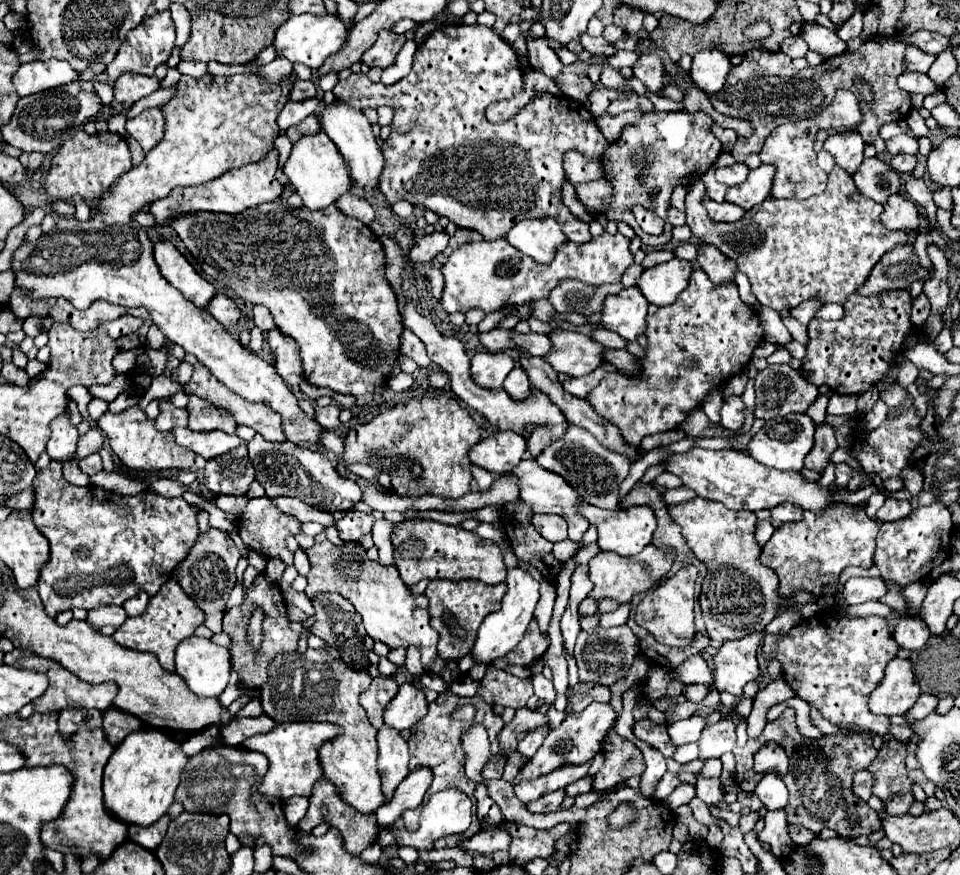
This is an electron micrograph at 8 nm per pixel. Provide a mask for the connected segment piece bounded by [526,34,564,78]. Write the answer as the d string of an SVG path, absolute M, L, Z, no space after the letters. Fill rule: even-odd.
M526 34L526 38L528 38L528 60L530 60L530 66L536 72L542 72L542 74L546 74L550 78L556 78L562 72L564 64L556 56L554 48L548 46L550 42L546 38L530 40L528 34Z

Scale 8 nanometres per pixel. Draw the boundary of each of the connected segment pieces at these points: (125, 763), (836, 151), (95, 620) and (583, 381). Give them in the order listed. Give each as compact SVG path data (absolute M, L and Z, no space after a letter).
M142 728L130 732L116 746L104 768L104 804L108 806L108 810L116 818L140 826L150 826L162 814L166 814L166 810L174 802L180 774L188 764L188 756L180 746L182 742L164 730Z
M856 130L830 134L824 142L824 150L830 152L840 168L854 174L864 160L864 140Z
M98 606L98 608L88 610L86 622L96 632L100 632L104 636L112 636L126 618L128 618L128 614L122 606Z
M604 362L600 368L596 368L594 372L586 374L586 376L566 378L562 386L564 386L564 390L570 392L570 394L574 394L574 396L578 396L578 398L586 398L588 392L590 392L594 386L598 386L598 382L600 382L606 374L610 374L610 372L616 372L616 366L612 366L610 362Z

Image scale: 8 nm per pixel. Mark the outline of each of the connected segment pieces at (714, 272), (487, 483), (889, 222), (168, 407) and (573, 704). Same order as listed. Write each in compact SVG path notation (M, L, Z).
M698 244L698 266L710 276L712 282L724 282L734 280L734 272L738 270L732 260L728 260L718 248L712 248L712 244Z
M474 464L471 466L471 473L476 482L478 482L479 492L488 490L494 481L492 473Z
M900 194L888 198L880 220L888 230L918 230L920 226L920 214L916 204Z
M158 400L160 402L160 414L154 420L156 428L162 432L170 432L176 426L186 426L188 424L188 410L186 408L176 408L170 400Z
M579 682L574 687L568 688L566 696L568 703L565 713L570 715L580 712L590 702L610 702L612 692L608 686L600 686L594 682Z

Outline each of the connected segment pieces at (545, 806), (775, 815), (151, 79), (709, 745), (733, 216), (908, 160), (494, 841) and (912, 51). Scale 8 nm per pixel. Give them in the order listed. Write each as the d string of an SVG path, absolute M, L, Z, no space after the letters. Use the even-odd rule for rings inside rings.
M564 788L554 790L554 792L550 792L550 794L540 796L540 798L534 800L534 802L530 802L530 804L528 804L528 810L532 810L532 812L552 812L552 810L558 810L558 806L562 804L564 796L566 796Z
M784 810L768 812L764 816L764 822L766 822L766 826L758 834L758 840L770 844L774 856L778 856L778 858L788 856L796 848L796 844L792 842L789 836L788 822L786 822Z
M124 74L114 84L114 100L112 106L118 112L126 112L134 106L140 98L156 92L160 88L160 80L156 76L142 76L142 74Z
M728 718L706 726L700 738L700 760L720 758L722 754L730 752L736 744L736 724Z
M708 194L702 196L702 206L706 208L708 216L714 220L714 222L736 222L740 220L746 210L736 206L736 204L730 204L730 202L712 202L708 198Z
M898 154L898 156L894 156L890 160L890 166L894 170L898 170L898 172L904 172L904 174L912 172L916 168L916 164L918 164L918 158L916 156L910 156L910 154Z
M498 828L492 832L478 832L468 840L462 840L460 846L478 852L478 854L494 854L496 850L508 850L512 836L508 832L500 832Z
M908 46L908 56L906 56L906 68L916 70L916 72L928 72L930 64L936 60L934 54L922 52L916 46Z

